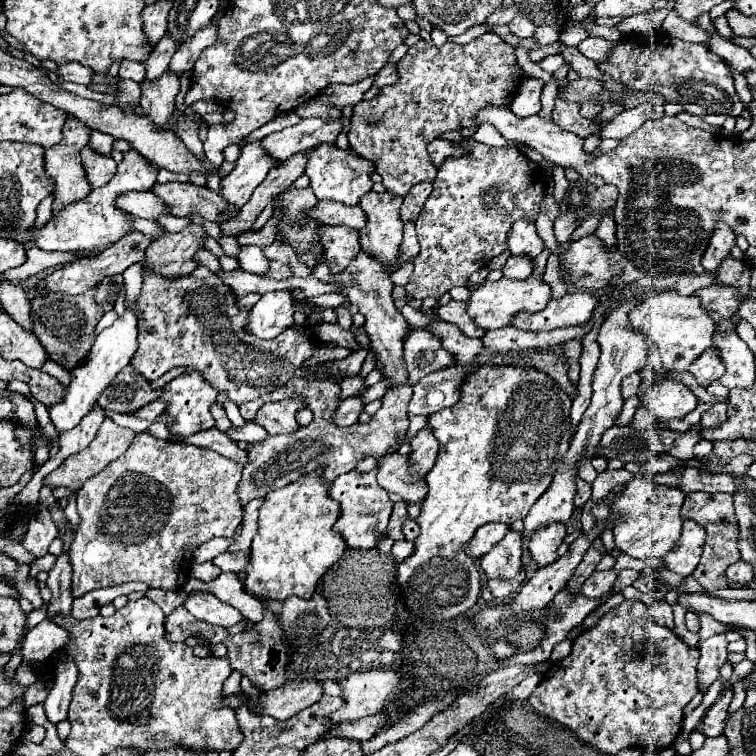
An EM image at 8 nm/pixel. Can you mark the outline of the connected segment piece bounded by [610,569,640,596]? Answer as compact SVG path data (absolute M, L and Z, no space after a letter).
M621 570L611 590L610 596L622 591L625 587L632 585L639 576L640 573L635 570Z

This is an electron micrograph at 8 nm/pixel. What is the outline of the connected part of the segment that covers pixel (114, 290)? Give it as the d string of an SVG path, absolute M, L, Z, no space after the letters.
M104 278L104 280L96 286L96 290L94 290L94 300L96 300L98 304L102 304L102 302L116 302L120 290L122 290L122 282L118 284L118 282L112 282L110 278Z

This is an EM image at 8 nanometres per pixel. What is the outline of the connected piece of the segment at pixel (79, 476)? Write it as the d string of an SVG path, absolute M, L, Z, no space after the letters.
M104 418L102 426L100 426L100 430L98 430L98 434L96 434L96 438L94 438L82 452L78 452L78 454L74 454L74 456L68 456L68 458L62 462L62 466L56 468L56 472L48 474L48 476L44 478L46 486L70 486L70 488L82 488L82 484L84 484L90 476L98 474L98 472L100 472L102 468L106 468L112 460L116 460L120 454L124 454L126 448L132 444L134 436L136 436L134 430L122 428L122 426L118 426L114 420Z

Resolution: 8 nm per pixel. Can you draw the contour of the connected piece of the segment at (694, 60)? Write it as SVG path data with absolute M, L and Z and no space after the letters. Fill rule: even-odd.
M662 30L642 36L624 36L624 40L612 44L610 56L596 66L628 88L652 90L664 96L666 102L682 104L690 114L700 116L712 128L722 128L728 116L740 116L744 108L736 94L730 68L716 54L704 44L678 40Z

